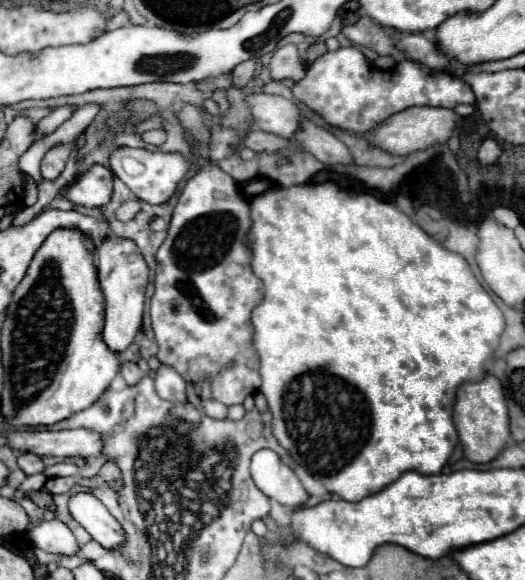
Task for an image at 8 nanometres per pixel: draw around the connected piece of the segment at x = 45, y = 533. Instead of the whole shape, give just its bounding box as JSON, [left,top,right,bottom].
[25,518,77,556]

